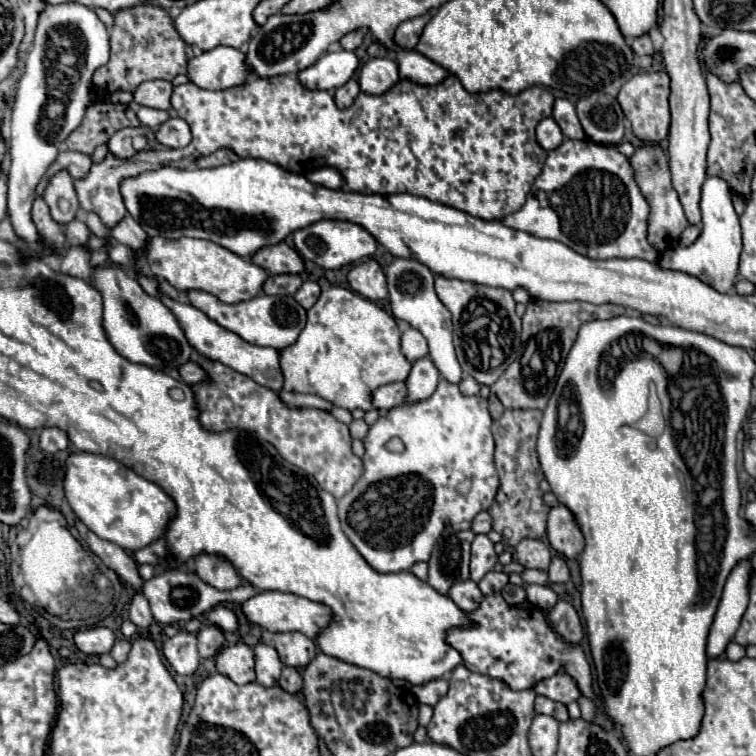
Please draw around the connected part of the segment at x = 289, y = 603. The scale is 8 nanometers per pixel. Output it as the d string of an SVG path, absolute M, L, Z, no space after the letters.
M261 591L249 601L241 605L243 613L251 623L261 625L263 629L269 629L273 633L285 633L285 631L299 631L311 639L317 639L317 635L333 621L331 607L323 603L315 603L303 597L297 597L293 593L281 593L281 591Z

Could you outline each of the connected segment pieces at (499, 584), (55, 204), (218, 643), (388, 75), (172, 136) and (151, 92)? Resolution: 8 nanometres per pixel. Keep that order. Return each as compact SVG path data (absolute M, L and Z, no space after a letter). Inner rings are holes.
M489 571L481 581L479 581L479 589L483 591L483 595L491 595L491 593L499 593L503 587L507 585L507 573L499 571Z
M61 171L49 179L47 189L43 193L43 199L47 201L47 205L51 209L51 217L59 225L67 225L69 221L75 219L79 203L77 203L73 179L67 171Z
M203 625L197 633L197 649L203 659L215 657L225 643L225 635L217 625Z
M391 57L381 59L369 59L361 67L359 85L363 93L369 95L383 95L387 89L391 89L399 81L399 67L397 61Z
M171 117L157 129L157 141L165 147L185 147L191 141L189 125L179 117Z
M143 81L143 85L133 91L133 101L153 109L171 109L171 91L173 85L169 81Z

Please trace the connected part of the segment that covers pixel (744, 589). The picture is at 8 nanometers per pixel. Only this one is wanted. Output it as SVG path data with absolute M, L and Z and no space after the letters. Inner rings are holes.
M739 561L727 577L723 597L719 601L715 621L709 631L707 639L707 657L719 657L727 643L733 639L735 631L739 629L739 621L747 609L749 601L749 575L751 575L751 561Z

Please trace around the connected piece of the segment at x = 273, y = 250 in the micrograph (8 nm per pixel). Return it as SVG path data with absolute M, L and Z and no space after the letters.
M287 243L263 247L251 255L251 261L255 265L267 269L273 275L277 275L277 273L293 273L293 275L305 273L299 253L295 249L291 249Z

